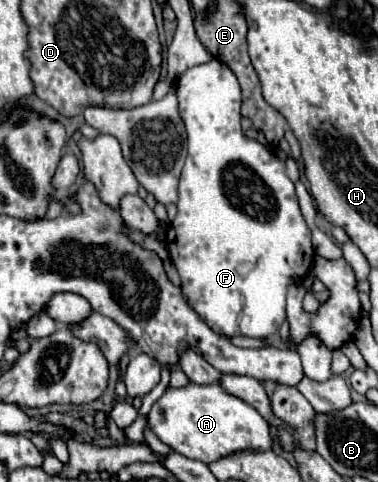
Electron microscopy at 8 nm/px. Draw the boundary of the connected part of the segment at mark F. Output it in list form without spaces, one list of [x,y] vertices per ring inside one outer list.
[[[211,60],[209,64],[201,64],[195,68],[189,68],[185,72],[185,76],[181,76],[177,80],[177,98],[179,98],[179,110],[181,110],[181,118],[187,130],[187,160],[179,178],[179,200],[177,200],[177,216],[175,220],[169,224],[167,228],[167,236],[165,236],[165,244],[169,248],[171,260],[177,266],[177,272],[181,274],[181,288],[183,294],[187,296],[187,302],[191,304],[191,308],[201,316],[201,320],[205,320],[205,324],[215,330],[217,334],[225,334],[225,336],[251,336],[251,338],[267,338],[271,334],[275,334],[279,330],[279,326],[285,322],[285,294],[287,288],[297,282],[301,276],[307,276],[311,270],[311,262],[315,256],[313,244],[311,244],[311,232],[301,216],[299,204],[297,204],[297,194],[295,194],[295,186],[293,182],[287,178],[285,174],[285,166],[283,162],[263,144],[259,144],[257,140],[249,140],[243,130],[241,130],[241,86],[237,84],[237,78],[233,76],[233,72],[221,64],[219,60]]]

